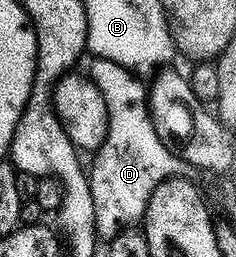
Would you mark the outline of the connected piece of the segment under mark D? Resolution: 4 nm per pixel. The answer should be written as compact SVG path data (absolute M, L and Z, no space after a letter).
M99 59L92 61L91 80L105 97L110 129L104 146L90 167L89 181L94 195L95 215L100 219L100 232L110 241L123 229L137 228L146 218L156 188L185 173L185 160L176 157L151 118L148 89L143 80L127 67Z

